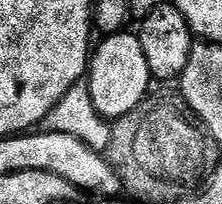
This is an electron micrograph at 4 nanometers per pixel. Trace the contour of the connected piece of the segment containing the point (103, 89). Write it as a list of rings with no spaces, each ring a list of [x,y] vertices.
[[[122,31],[112,33],[104,38],[101,46],[94,48],[87,70],[87,84],[91,103],[95,103],[95,111],[106,119],[116,119],[127,115],[141,102],[146,100],[145,93],[151,86],[147,55],[143,55],[141,38],[136,32]]]

